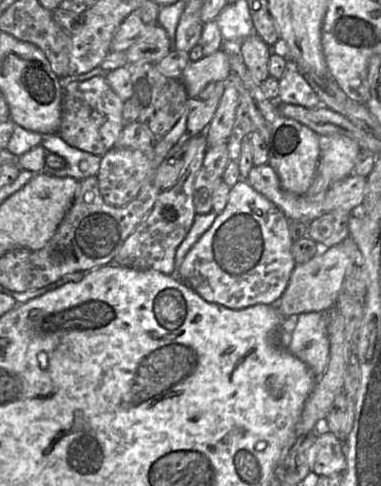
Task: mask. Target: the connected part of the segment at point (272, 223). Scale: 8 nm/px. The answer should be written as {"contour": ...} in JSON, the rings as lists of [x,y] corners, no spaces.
{"contour":[[[239,180],[230,188],[225,209],[187,253],[176,276],[210,303],[231,309],[243,309],[256,304],[276,305],[296,265],[289,224],[290,221],[273,202],[257,192],[247,180]]]}

